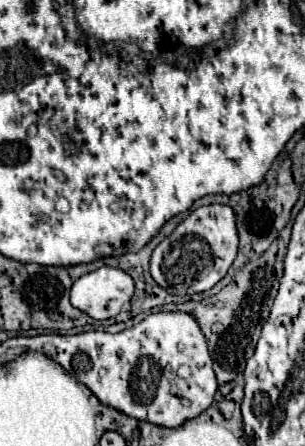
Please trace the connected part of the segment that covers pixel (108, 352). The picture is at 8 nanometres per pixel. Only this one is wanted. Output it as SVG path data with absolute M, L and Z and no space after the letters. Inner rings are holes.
M155 312L149 314L141 324L123 330L119 334L93 330L73 336L59 336L59 334L41 336L41 352L45 352L45 356L49 356L51 360L59 362L71 376L75 376L75 380L85 384L103 404L131 418L145 420L157 426L177 428L179 424L183 424L183 420L191 420L199 416L211 406L213 396L217 392L217 380L207 350L207 340L197 320L187 312ZM179 366L189 366L191 378L179 378L177 374Z

